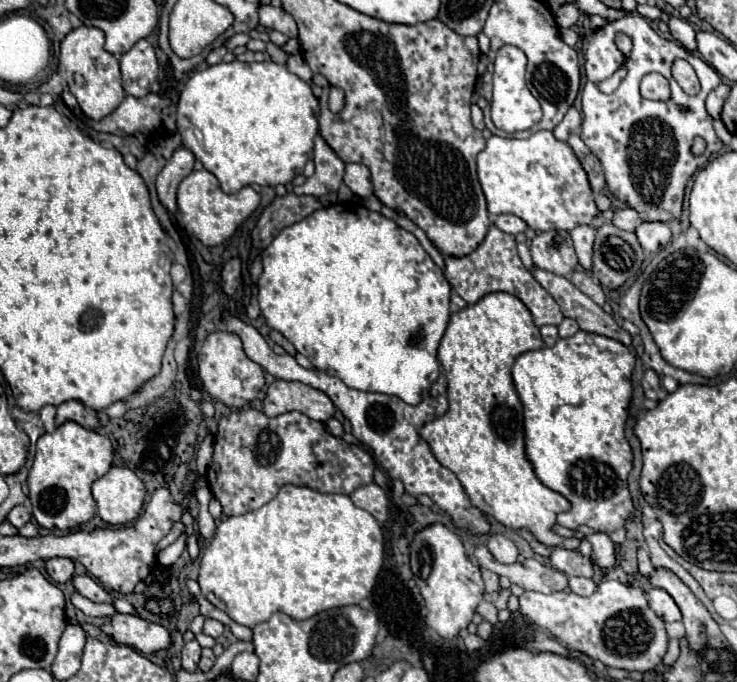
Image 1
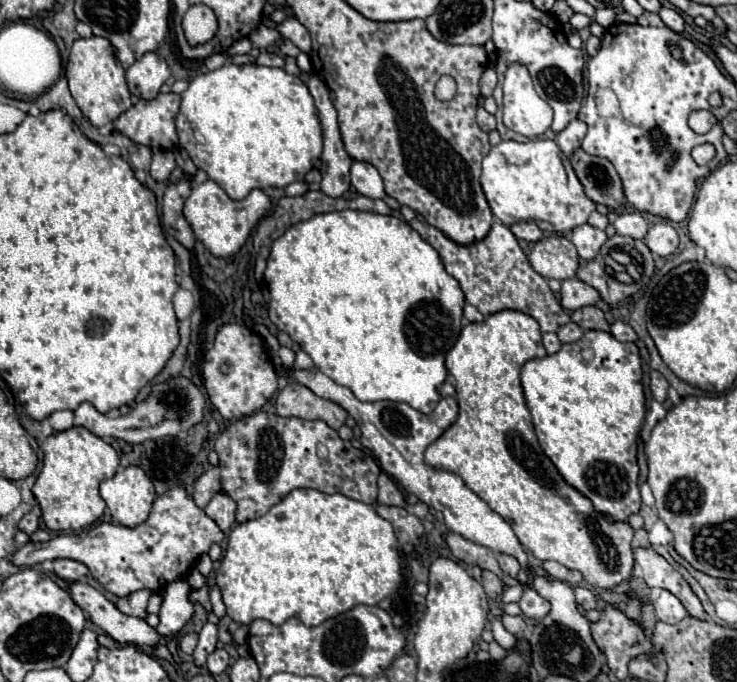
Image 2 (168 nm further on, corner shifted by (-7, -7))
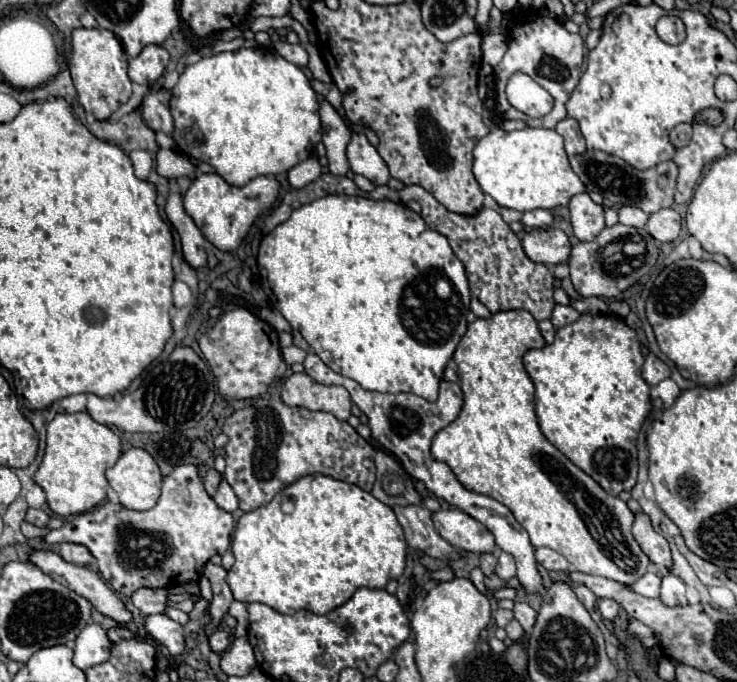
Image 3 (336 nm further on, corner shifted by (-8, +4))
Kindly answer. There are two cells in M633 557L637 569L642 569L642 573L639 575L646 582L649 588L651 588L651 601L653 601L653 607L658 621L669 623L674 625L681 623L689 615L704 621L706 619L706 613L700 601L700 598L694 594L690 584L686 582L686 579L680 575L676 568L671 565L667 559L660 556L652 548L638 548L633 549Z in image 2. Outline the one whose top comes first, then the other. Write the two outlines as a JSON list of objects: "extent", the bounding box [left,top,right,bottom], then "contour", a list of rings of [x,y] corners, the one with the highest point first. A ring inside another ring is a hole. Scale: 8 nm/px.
[{"extent":[633,548,706,621],"contour":[[[652,548],[633,549],[633,557],[637,569],[642,569],[639,575],[646,582],[649,588],[660,588],[670,591],[672,595],[680,599],[686,611],[692,617],[704,621],[706,613],[700,598],[694,594],[690,584],[680,575],[676,568],[667,559],[660,556]]]},{"extent":[651,588,688,625],"contour":[[[653,588],[651,590],[651,601],[653,601],[653,607],[658,621],[674,625],[681,623],[682,620],[688,617],[688,611],[680,603],[680,599],[672,595],[670,591]]]}]

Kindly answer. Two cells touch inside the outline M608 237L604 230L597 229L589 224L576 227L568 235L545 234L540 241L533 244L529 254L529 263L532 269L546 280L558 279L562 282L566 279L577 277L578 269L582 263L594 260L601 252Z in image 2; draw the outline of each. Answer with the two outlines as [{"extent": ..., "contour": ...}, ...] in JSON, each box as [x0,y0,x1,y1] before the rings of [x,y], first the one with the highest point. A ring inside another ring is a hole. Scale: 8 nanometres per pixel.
[{"extent":[569,224,608,263],"contour":[[[589,224],[576,227],[569,234],[572,243],[576,246],[582,263],[594,260],[601,252],[608,237],[604,230],[597,229]]]},{"extent":[529,234,582,282],"contour":[[[545,234],[540,241],[533,244],[529,254],[529,263],[532,265],[532,269],[545,277],[547,281],[558,279],[558,281],[562,282],[577,277],[582,260],[578,256],[576,246],[572,243],[570,236],[565,234]]]}]

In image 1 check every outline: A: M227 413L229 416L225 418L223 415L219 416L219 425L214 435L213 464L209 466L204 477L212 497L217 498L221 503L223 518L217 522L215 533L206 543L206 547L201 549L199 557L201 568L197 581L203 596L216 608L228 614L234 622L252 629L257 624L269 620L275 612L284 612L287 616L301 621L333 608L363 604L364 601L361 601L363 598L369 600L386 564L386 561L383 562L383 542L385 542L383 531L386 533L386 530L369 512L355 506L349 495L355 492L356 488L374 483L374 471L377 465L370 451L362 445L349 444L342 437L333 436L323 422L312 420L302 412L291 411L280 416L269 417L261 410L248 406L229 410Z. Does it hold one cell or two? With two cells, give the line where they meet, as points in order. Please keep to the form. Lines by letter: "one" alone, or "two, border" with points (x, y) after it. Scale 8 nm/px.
A: two, border (348, 495), (286, 483), (258, 508), (223, 517)

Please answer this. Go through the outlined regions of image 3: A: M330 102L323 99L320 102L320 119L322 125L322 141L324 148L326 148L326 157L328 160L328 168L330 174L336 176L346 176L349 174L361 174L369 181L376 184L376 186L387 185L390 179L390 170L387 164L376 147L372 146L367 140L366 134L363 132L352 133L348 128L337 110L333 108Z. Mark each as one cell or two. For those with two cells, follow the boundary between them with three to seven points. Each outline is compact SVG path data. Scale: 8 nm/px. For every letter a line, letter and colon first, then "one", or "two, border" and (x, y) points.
A: two, border (352, 133), (345, 149), (346, 160), (351, 173)

